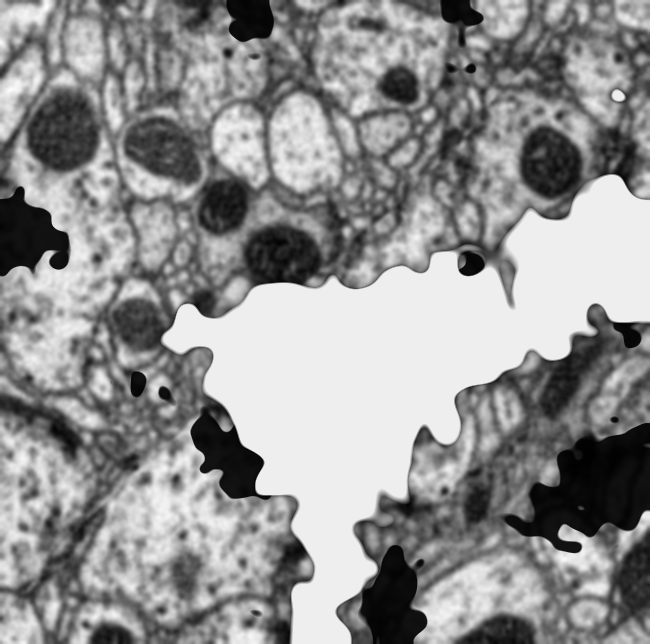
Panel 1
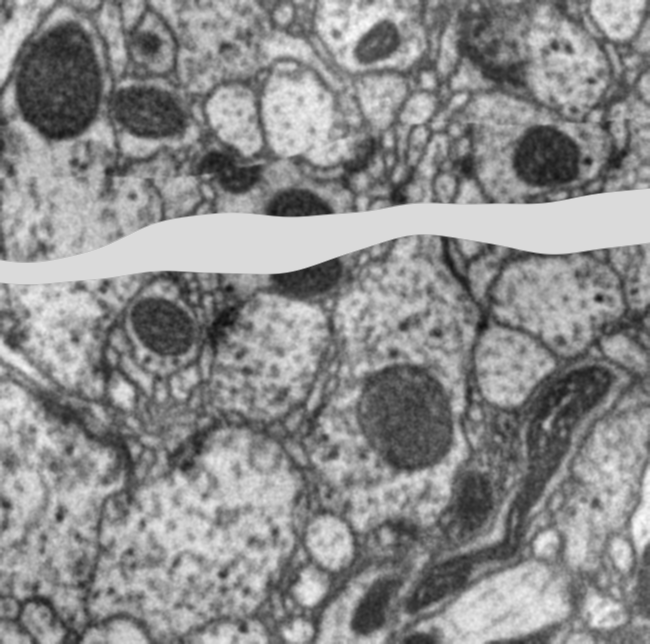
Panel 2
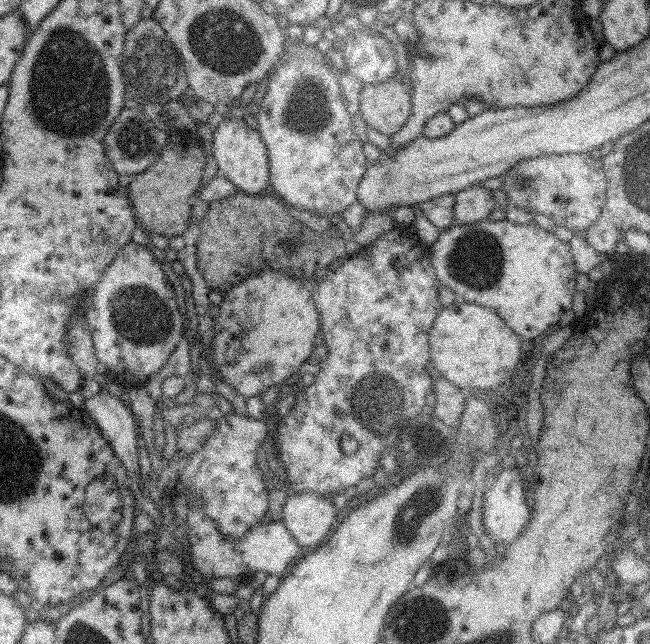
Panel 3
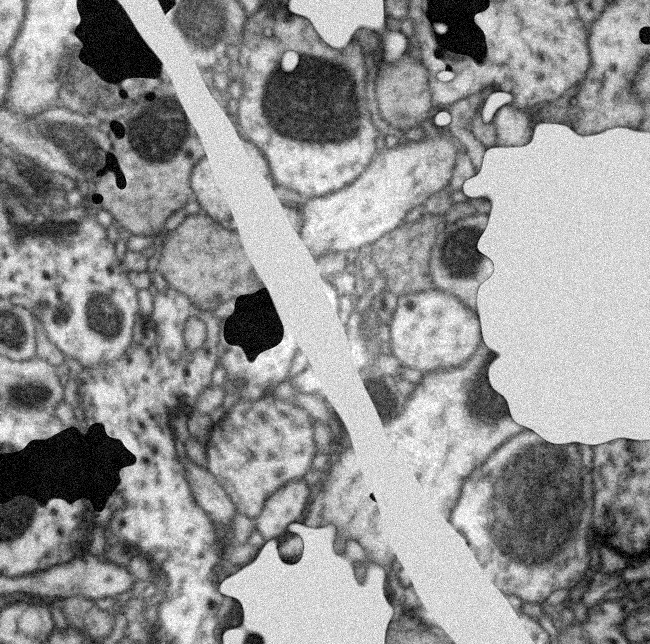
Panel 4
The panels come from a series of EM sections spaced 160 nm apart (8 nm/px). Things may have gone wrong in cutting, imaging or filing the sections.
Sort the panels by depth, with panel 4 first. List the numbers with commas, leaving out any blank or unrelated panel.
4, 3, 2, 1

